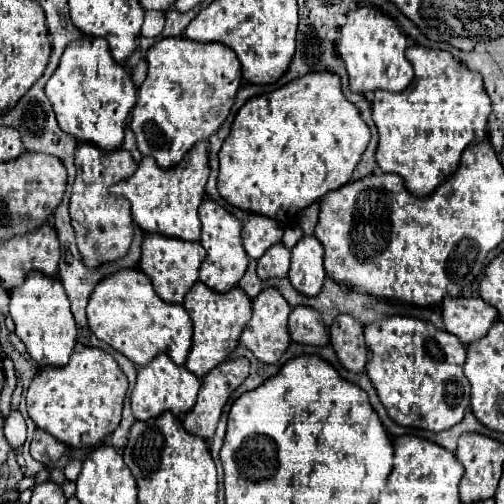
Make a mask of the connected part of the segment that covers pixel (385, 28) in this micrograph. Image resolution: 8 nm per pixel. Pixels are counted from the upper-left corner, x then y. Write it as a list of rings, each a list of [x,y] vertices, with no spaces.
[[[361,4],[347,12],[347,22],[341,26],[341,38],[337,42],[337,52],[345,62],[349,74],[349,88],[359,94],[373,90],[401,92],[413,80],[413,68],[405,58],[407,38],[399,26],[385,16],[381,10]]]

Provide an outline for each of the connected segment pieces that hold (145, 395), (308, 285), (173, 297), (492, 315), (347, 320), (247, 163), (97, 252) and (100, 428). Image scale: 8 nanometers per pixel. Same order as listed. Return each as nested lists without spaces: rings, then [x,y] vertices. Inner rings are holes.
[[[157,354],[147,366],[139,368],[137,382],[131,392],[133,416],[137,420],[149,420],[153,416],[159,416],[165,410],[169,410],[173,414],[183,414],[195,404],[199,388],[201,388],[201,378],[197,378],[185,366],[173,364],[173,360],[167,354]]]
[[[303,236],[291,248],[289,280],[295,290],[305,296],[315,296],[325,280],[323,248],[315,236]]]
[[[145,234],[145,240],[141,246],[139,268],[151,278],[155,292],[165,302],[181,304],[187,290],[197,282],[197,268],[201,266],[203,258],[205,258],[205,248],[201,248],[201,242],[175,240],[163,234]]]
[[[445,296],[443,322],[449,334],[455,334],[463,344],[471,344],[485,336],[497,320],[497,310],[483,298]]]
[[[339,314],[331,324],[331,344],[347,370],[365,372],[367,346],[363,340],[363,326],[351,314]]]
[[[309,72],[265,96],[249,98],[239,108],[231,124],[231,132],[219,152],[219,194],[241,210],[273,216],[285,224],[287,214],[293,216],[301,212],[327,192],[337,190],[341,184],[351,180],[351,174],[361,160],[369,138],[371,132],[357,106],[351,104],[341,92],[339,76],[333,72]]]
[[[79,142],[75,150],[75,168],[77,168],[77,176],[69,202],[69,214],[83,260],[91,268],[97,268],[99,264],[113,262],[125,256],[133,240],[133,228],[131,228],[133,218],[131,218],[129,202],[123,196],[113,194],[111,188],[121,180],[129,178],[135,172],[137,164],[131,158],[129,150],[123,148],[101,150],[91,142]]]
[[[77,346],[71,360],[63,368],[47,366],[39,370],[27,388],[27,412],[37,428],[49,432],[67,446],[95,446],[103,436],[119,426],[123,400],[127,394],[127,378],[117,362],[103,350]]]

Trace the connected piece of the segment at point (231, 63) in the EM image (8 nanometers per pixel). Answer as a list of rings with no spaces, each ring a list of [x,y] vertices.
[[[183,36],[155,42],[147,50],[147,64],[147,78],[139,86],[129,126],[139,152],[155,158],[161,168],[171,168],[195,142],[207,140],[225,122],[241,86],[241,64],[221,42],[195,42]]]

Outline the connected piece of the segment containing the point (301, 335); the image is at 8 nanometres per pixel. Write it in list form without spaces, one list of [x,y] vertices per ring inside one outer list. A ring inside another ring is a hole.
[[[295,306],[289,314],[289,334],[291,340],[311,346],[325,346],[329,342],[329,334],[325,330],[321,312],[309,306]]]

